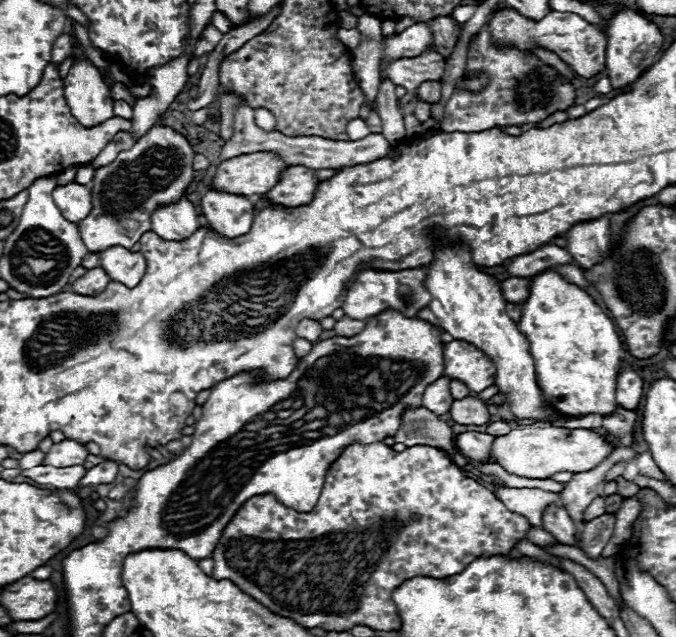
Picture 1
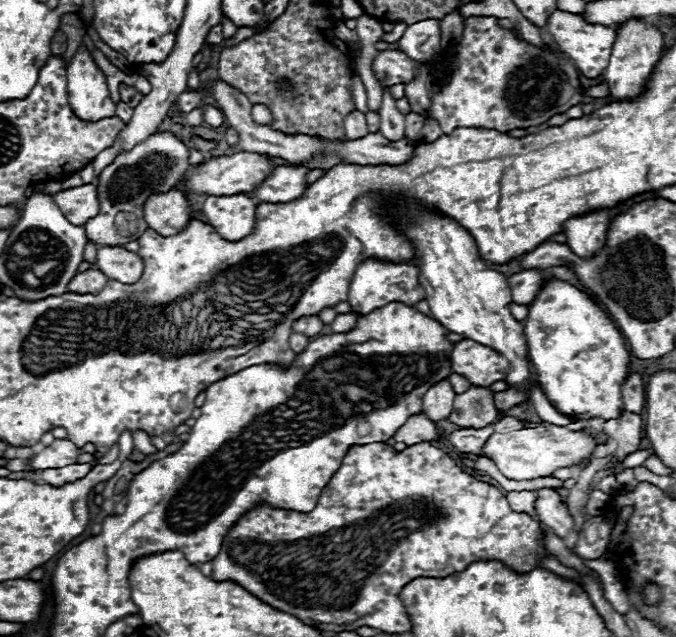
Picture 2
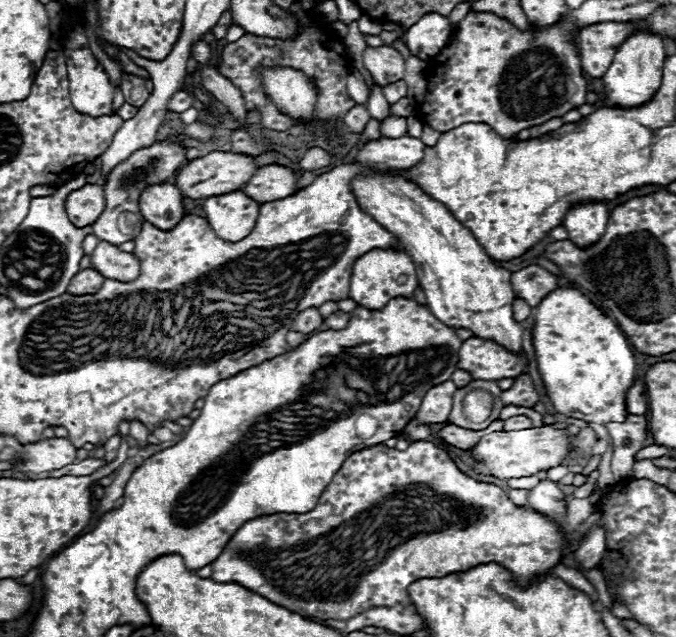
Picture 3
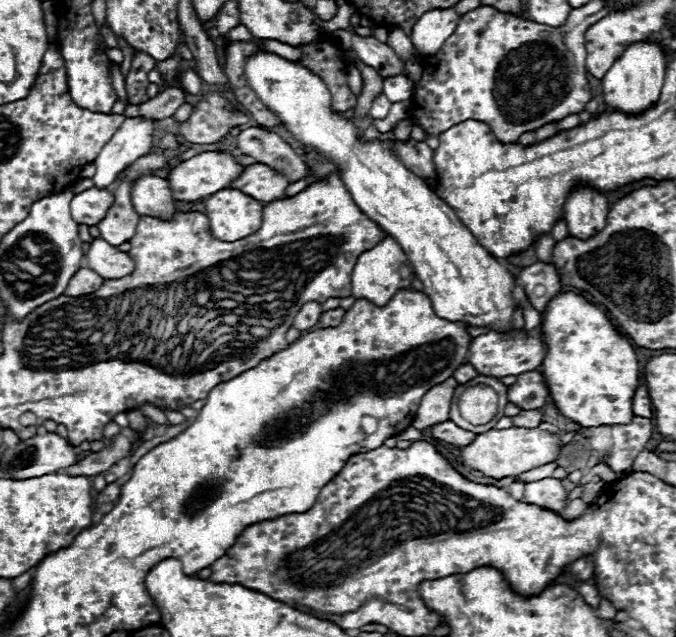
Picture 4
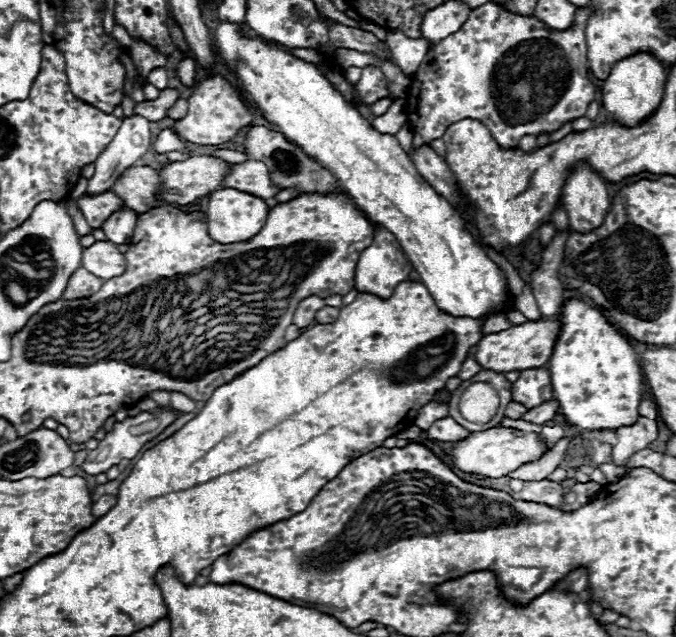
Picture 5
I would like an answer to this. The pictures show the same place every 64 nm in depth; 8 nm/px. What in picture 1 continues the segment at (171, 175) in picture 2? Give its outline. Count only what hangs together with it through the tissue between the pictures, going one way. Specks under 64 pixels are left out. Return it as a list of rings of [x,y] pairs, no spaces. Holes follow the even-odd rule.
[[[154,126],[130,150],[96,170],[92,178],[92,212],[78,224],[82,242],[90,252],[110,246],[132,248],[150,230],[150,214],[158,204],[176,202],[194,180],[194,148],[172,128]]]

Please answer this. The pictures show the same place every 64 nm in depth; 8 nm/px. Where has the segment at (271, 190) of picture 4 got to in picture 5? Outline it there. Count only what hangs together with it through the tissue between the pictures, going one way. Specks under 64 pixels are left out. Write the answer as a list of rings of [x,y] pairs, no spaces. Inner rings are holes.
[[[246,160],[240,164],[234,164],[230,172],[224,176],[222,188],[236,188],[248,194],[254,194],[258,198],[272,198],[278,194],[278,188],[270,184],[268,168],[258,160]]]

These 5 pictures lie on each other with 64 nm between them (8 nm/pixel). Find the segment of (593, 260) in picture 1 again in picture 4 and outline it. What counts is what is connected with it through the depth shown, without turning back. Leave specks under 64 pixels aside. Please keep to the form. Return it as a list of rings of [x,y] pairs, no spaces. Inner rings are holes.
[[[576,186],[570,190],[564,202],[564,220],[568,232],[576,238],[590,238],[602,226],[606,226],[610,204],[604,192],[594,190],[590,186]]]

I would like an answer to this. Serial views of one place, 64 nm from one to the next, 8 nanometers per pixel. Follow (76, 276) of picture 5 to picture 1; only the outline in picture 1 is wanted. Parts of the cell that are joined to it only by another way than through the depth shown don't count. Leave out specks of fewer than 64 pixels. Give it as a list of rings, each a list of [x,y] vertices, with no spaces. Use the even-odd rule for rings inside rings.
[[[92,268],[84,276],[74,280],[72,284],[68,284],[68,290],[76,292],[76,294],[86,294],[86,296],[98,296],[100,292],[106,290],[108,282],[110,282],[110,278],[102,268]]]

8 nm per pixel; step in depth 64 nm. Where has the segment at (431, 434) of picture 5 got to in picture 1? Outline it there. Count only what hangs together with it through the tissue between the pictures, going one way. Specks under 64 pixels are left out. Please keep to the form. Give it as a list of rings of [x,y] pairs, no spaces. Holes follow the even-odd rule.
[[[462,432],[454,436],[456,448],[474,462],[484,462],[490,458],[490,446],[494,442],[494,436],[486,432]]]

